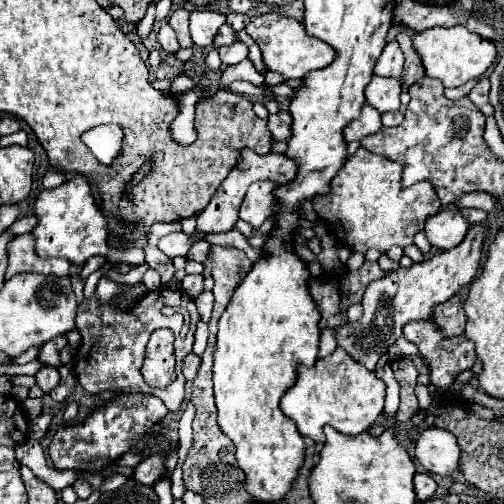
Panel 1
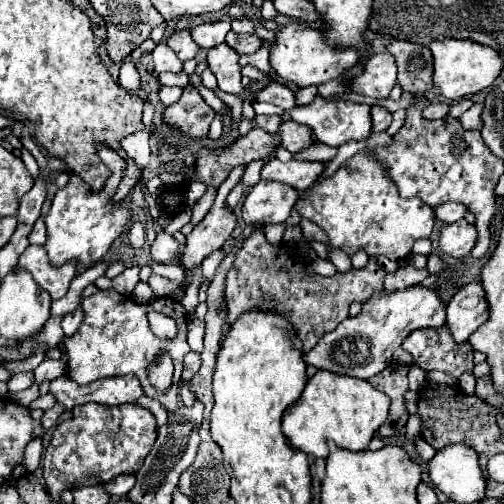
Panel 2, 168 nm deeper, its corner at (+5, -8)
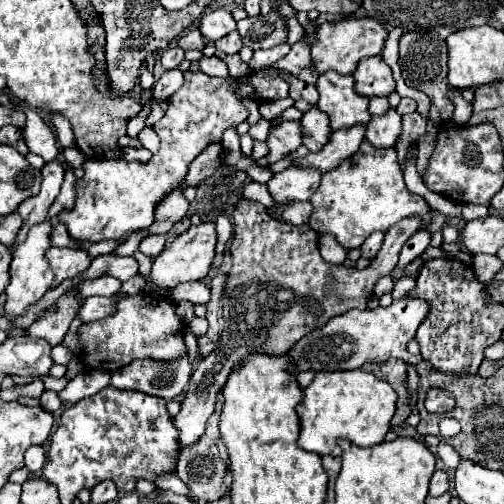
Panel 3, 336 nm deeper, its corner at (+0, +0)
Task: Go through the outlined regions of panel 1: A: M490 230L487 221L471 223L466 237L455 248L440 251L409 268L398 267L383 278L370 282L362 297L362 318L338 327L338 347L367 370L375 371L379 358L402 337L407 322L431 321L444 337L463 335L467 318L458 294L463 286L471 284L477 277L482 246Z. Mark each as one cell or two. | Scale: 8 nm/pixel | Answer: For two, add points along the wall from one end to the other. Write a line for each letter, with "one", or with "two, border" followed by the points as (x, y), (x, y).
A: two, border (457, 295), (451, 295), (444, 301), (437, 303), (431, 309), (429, 320)

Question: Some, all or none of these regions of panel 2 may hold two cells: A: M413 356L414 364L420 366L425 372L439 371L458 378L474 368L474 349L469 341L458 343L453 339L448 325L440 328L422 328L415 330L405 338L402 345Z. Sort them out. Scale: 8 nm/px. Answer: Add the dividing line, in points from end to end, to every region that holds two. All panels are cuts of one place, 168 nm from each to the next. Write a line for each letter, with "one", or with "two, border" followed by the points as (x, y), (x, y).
A: one

